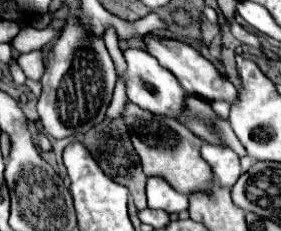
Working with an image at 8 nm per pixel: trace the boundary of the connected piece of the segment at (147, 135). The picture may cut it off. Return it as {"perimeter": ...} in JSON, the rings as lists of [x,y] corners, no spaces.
{"perimeter":[[[127,102],[123,110],[123,122],[129,126],[129,136],[133,142],[133,148],[139,156],[141,168],[147,176],[161,176],[165,178],[175,190],[183,194],[191,194],[197,190],[209,190],[215,182],[213,172],[209,170],[209,164],[201,158],[201,144],[203,140],[197,138],[193,132],[185,130],[183,124],[179,124],[173,118],[165,118],[153,112],[147,112],[139,108],[133,102]]]}

